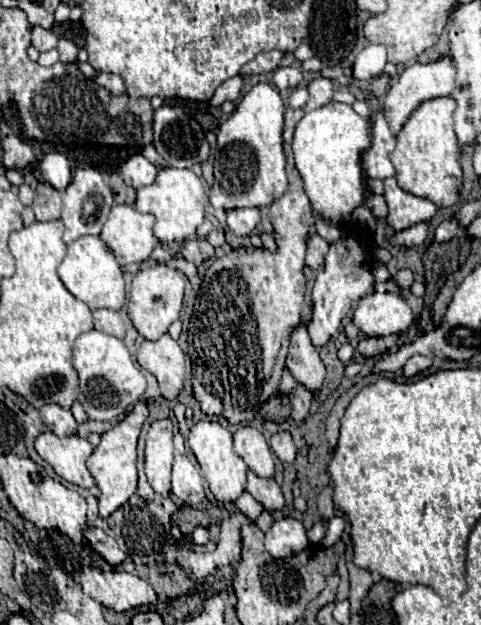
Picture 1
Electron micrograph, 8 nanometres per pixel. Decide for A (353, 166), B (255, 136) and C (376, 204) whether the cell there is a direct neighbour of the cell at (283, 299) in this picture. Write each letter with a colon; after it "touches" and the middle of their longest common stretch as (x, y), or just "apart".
A: touches (294, 159)
B: touches (285, 160)
C: apart

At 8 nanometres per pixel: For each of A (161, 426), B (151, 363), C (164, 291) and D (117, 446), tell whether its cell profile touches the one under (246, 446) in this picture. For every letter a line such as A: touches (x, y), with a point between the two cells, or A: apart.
A: apart
B: apart
C: apart
D: apart

